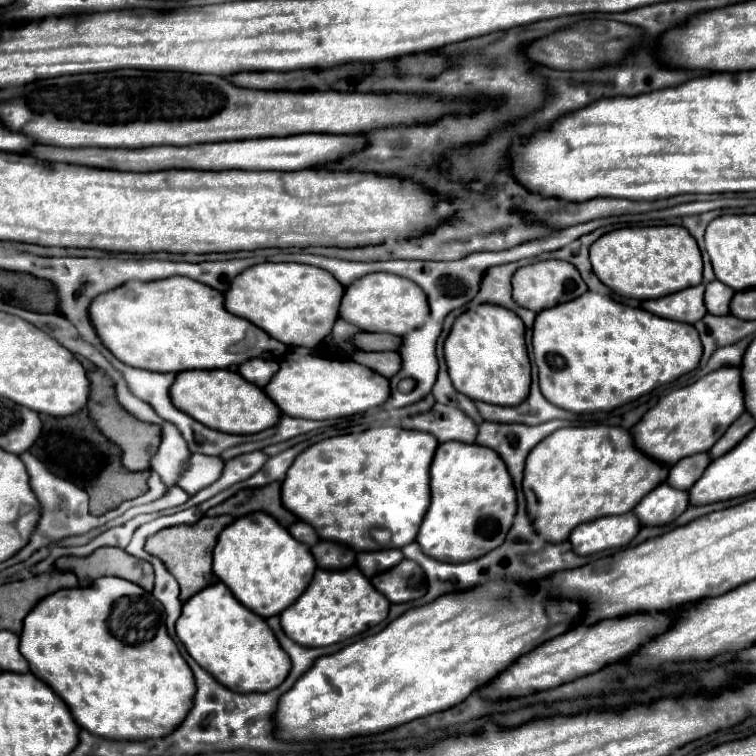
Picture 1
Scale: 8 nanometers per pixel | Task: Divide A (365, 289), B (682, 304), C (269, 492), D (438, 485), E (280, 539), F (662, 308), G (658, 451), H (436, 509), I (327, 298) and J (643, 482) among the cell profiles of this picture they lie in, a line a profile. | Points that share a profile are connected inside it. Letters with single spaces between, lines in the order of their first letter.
A
B F
C
D H
E
G
I
J

